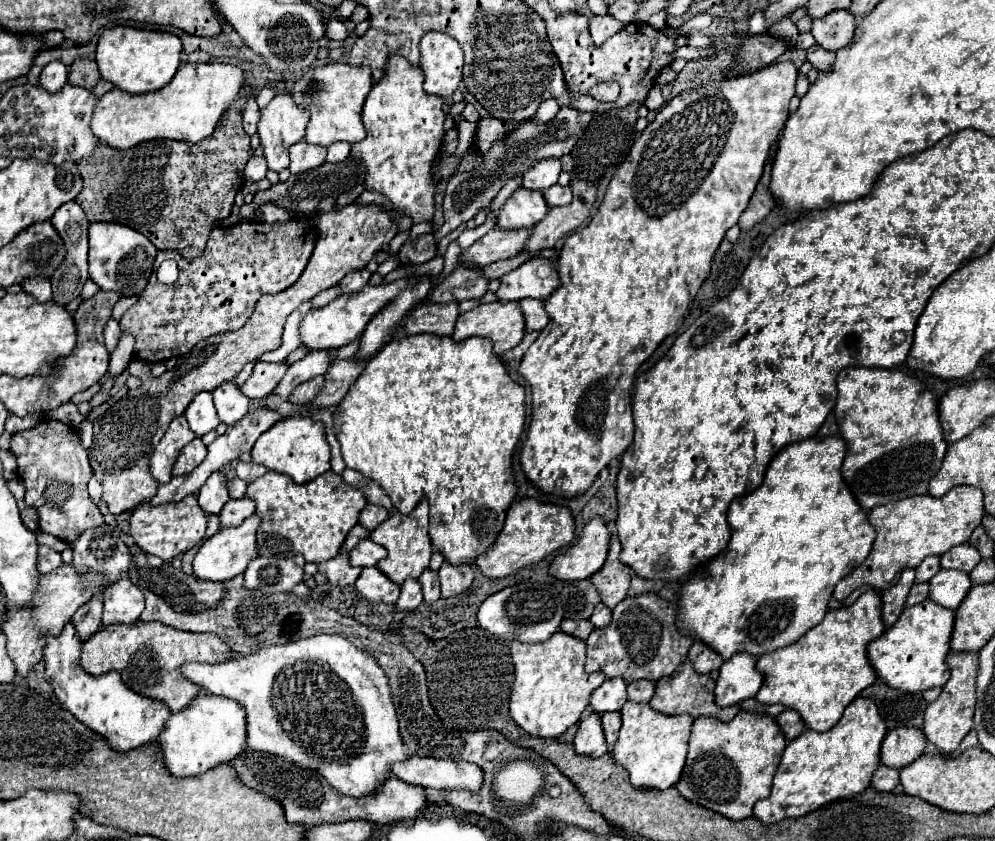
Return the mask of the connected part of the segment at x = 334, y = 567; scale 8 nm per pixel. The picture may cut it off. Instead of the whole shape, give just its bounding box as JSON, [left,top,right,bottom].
[318,554,362,586]

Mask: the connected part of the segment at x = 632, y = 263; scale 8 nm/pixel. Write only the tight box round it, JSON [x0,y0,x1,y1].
[518,62,798,498]

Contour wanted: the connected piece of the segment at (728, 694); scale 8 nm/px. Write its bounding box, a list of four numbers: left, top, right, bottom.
[716,654,764,706]

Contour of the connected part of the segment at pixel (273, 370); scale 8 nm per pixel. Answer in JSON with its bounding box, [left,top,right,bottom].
[240,362,288,400]

